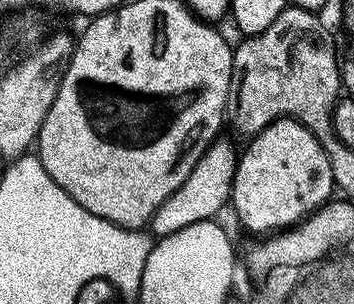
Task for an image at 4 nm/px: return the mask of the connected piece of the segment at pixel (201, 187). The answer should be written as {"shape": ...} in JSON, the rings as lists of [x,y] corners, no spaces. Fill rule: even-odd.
{"shape":[[[220,139],[209,147],[209,151],[197,163],[193,175],[185,179],[185,183],[164,203],[151,220],[149,229],[156,238],[177,235],[177,231],[185,231],[193,227],[193,223],[214,221],[223,208],[232,204],[231,192],[235,186],[235,172],[239,166],[240,150],[234,149],[226,139]]]}

